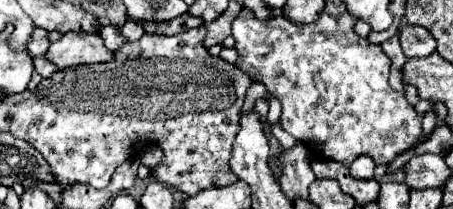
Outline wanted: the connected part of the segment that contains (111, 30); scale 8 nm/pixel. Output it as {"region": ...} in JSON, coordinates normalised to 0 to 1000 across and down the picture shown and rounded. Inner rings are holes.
{"region":[[[241,120],[241,129],[227,129],[227,139],[223,139],[223,187],[227,187],[232,225],[236,225],[236,234],[245,234],[245,244],[254,244],[258,225],[267,225],[267,206],[276,206],[276,177],[267,187],[267,167],[263,167],[258,129],[249,129],[249,120]]]}

